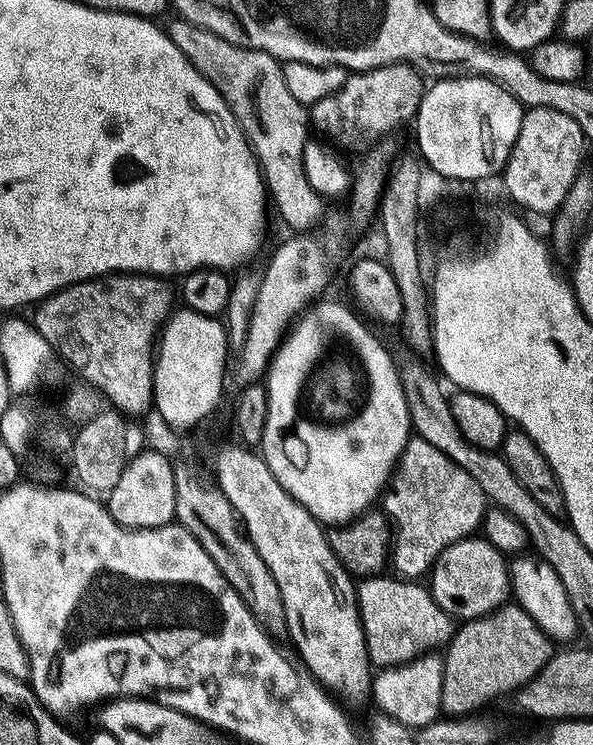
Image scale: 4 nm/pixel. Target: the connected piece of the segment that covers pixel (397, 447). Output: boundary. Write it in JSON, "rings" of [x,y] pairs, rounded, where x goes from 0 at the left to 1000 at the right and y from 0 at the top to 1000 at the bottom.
{"rings":[[[541,401],[528,407],[519,417],[499,431],[489,450],[472,464],[465,474],[465,482],[459,486],[449,506],[452,522],[452,560],[449,561],[449,577],[442,611],[445,619],[455,626],[462,642],[469,642],[472,651],[496,667],[503,667],[506,678],[516,683],[531,698],[548,706],[578,706],[605,698],[629,681],[627,677],[642,670],[644,662],[653,656],[668,624],[675,621],[676,612],[688,603],[688,592],[696,584],[695,558],[688,554],[685,529],[678,523],[675,497],[669,485],[661,483],[658,474],[648,468],[648,462],[585,413],[567,403]]]}

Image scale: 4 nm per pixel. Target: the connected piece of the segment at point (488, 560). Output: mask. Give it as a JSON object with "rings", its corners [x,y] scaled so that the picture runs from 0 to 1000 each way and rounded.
{"rings":[[[818,722],[776,725],[754,736],[725,769],[725,793],[732,808],[769,835],[804,832],[852,815],[863,800],[858,753]]]}

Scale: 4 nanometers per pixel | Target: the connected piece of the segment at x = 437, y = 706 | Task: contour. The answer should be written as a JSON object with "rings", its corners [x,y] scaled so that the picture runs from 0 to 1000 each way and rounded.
{"rings":[[[717,878],[675,897],[642,901],[631,913],[631,940],[639,954],[686,977],[717,977],[744,965],[749,889],[740,879]]]}

